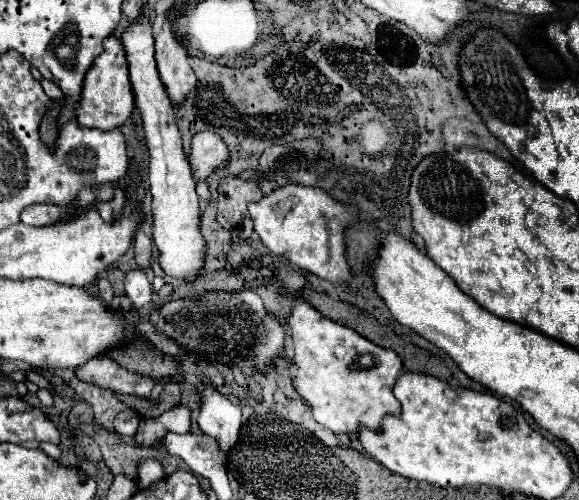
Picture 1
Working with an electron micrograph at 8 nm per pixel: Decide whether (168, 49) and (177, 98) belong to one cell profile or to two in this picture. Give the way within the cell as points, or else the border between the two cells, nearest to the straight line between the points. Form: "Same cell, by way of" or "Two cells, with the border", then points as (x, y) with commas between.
Same cell, by way of (172, 80)

